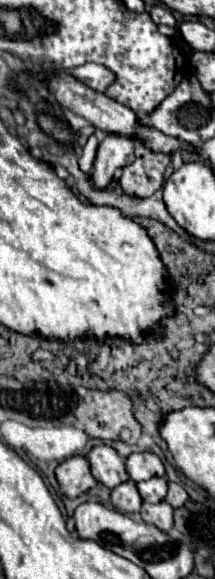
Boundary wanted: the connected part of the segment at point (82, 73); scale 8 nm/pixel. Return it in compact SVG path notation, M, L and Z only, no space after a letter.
M82 64L70 70L70 74L92 90L106 90L116 80L116 76L112 76L112 72L108 72L108 68L104 68L102 64Z

